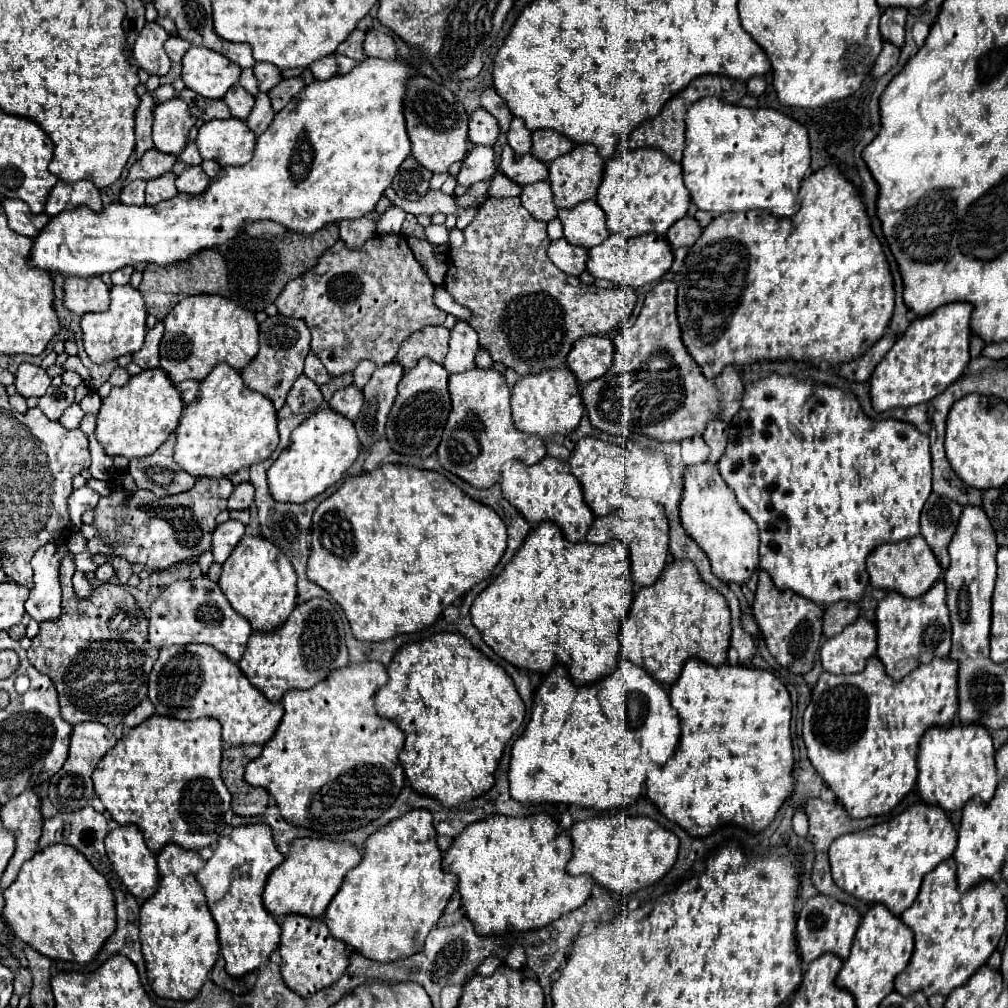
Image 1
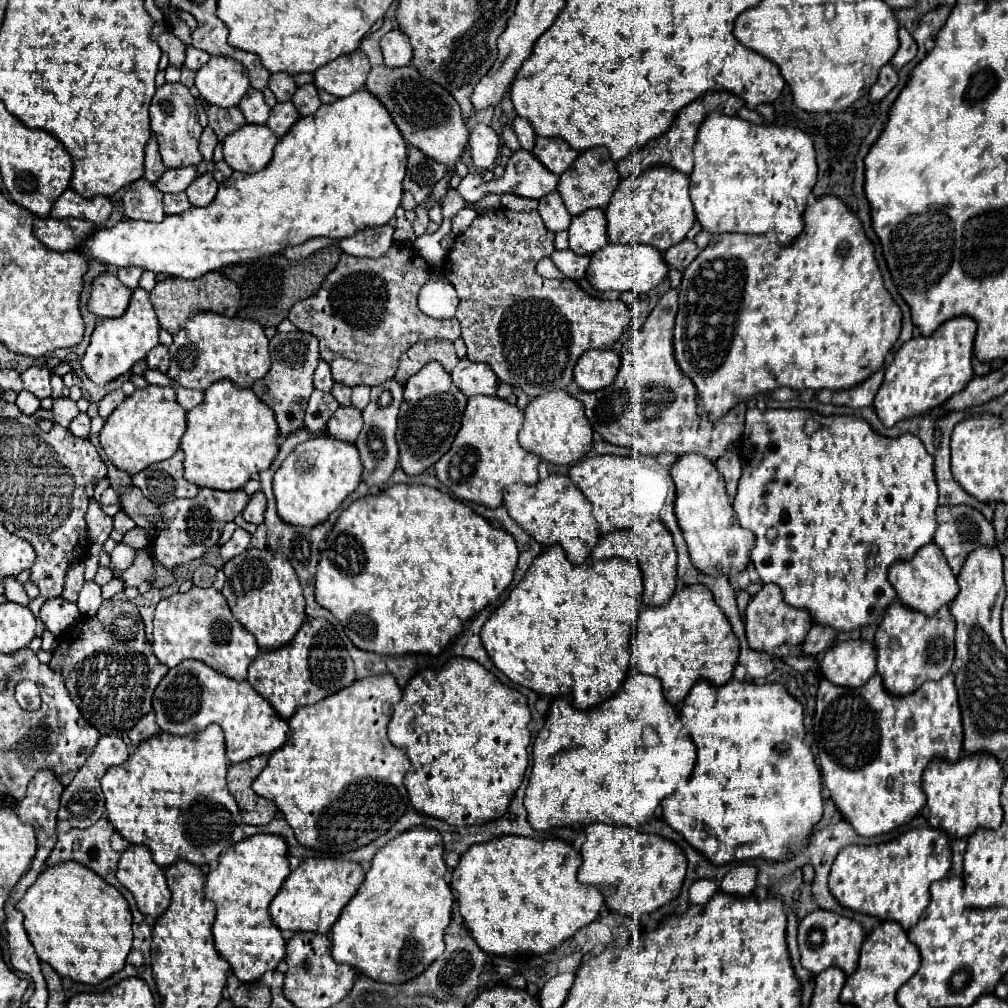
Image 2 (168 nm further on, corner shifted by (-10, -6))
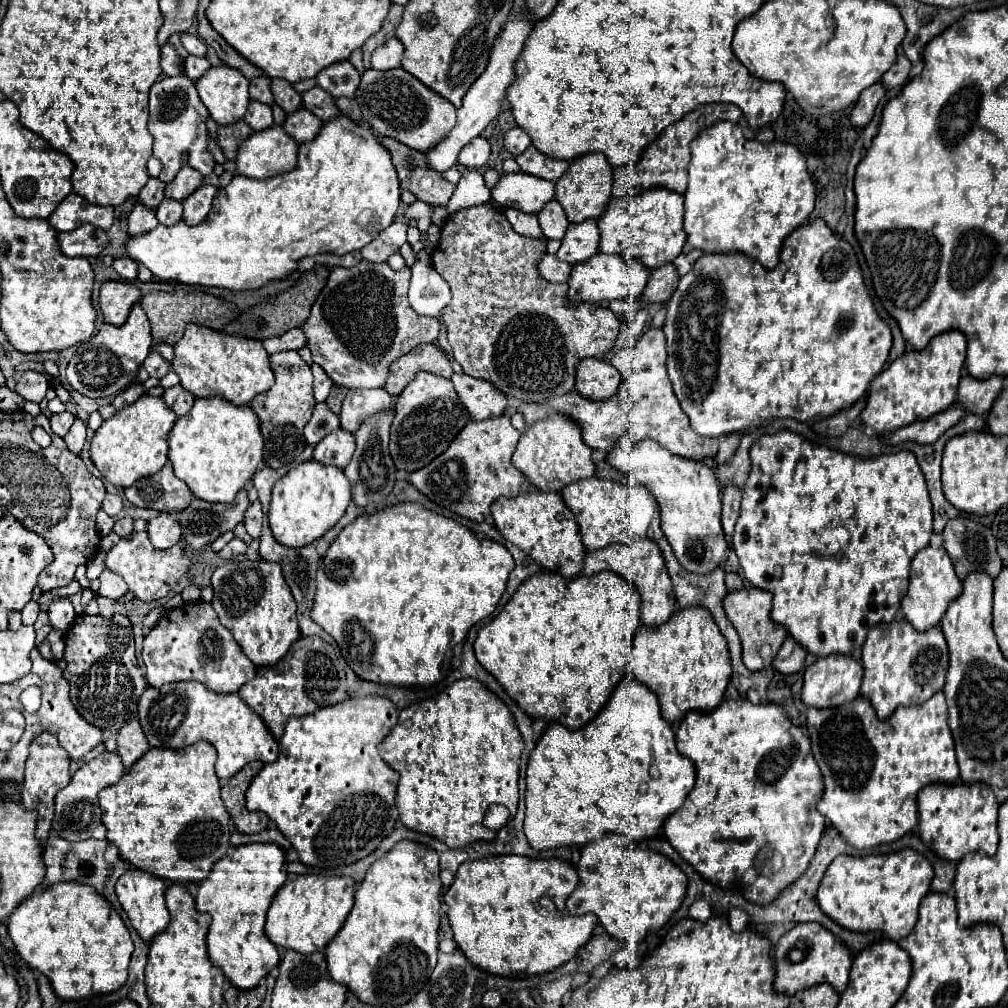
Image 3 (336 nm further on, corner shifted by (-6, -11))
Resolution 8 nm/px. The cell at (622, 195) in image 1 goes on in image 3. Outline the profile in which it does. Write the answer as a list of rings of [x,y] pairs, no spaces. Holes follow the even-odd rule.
[[[649,188],[633,198],[613,198],[597,220],[601,242],[599,250],[605,254],[623,254],[633,262],[643,262],[649,270],[673,262],[687,242],[683,230],[683,196],[667,188]]]

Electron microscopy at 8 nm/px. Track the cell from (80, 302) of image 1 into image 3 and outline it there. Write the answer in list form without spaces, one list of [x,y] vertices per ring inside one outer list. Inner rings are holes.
[[[107,280],[103,282],[99,292],[99,306],[101,306],[103,318],[105,322],[115,326],[121,326],[127,320],[131,306],[139,300],[141,300],[141,292],[129,282]]]

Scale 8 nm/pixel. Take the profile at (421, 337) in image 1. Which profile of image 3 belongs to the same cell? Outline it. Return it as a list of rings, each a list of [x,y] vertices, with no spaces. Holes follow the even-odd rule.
[[[419,344],[409,354],[397,358],[391,364],[385,390],[391,396],[399,396],[403,392],[403,388],[413,380],[413,376],[421,370],[443,376],[443,378],[453,376],[449,358],[437,344]]]

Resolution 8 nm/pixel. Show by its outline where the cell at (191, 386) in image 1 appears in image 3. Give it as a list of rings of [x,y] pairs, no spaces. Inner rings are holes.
[[[173,386],[173,388],[167,388],[167,390],[165,390],[163,400],[169,404],[169,408],[171,408],[177,416],[185,416],[185,414],[193,408],[195,396],[191,396],[191,392],[183,390],[181,386]]]

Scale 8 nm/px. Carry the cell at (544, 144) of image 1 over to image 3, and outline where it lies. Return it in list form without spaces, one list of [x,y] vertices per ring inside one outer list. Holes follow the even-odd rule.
[[[535,146],[527,148],[527,152],[519,154],[515,160],[523,172],[527,172],[531,176],[539,176],[543,180],[551,180],[551,182],[559,180],[559,176],[569,168],[567,160],[559,160],[559,158],[541,154]]]

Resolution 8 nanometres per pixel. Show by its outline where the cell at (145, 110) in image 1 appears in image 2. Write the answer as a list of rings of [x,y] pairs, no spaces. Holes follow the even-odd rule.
[[[151,137],[151,141],[147,143],[147,149],[145,149],[145,177],[151,183],[157,183],[165,171],[167,171],[167,167],[161,161],[157,141],[155,141],[155,137]]]

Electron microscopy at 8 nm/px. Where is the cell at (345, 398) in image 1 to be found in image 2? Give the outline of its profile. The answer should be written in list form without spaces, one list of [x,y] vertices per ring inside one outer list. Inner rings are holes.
[[[339,407],[333,417],[327,423],[327,435],[331,439],[339,439],[345,443],[355,443],[359,431],[363,427],[363,419],[361,419],[361,411],[355,407]]]

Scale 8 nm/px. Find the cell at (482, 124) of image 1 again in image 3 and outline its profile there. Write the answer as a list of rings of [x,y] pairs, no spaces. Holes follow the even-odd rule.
[[[477,136],[467,146],[463,146],[463,150],[459,152],[457,162],[467,166],[467,168],[481,168],[483,164],[487,164],[489,156],[491,156],[489,142],[483,136]]]

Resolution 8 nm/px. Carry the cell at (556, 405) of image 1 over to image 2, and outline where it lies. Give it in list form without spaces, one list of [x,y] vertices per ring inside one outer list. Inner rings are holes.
[[[561,389],[539,395],[529,401],[525,409],[525,423],[519,431],[519,443],[523,449],[535,453],[545,463],[573,465],[591,451],[593,429],[585,417],[583,405],[573,399],[565,389]]]

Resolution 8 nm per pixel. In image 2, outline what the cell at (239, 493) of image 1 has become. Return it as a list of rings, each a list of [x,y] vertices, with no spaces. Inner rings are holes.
[[[257,491],[257,493],[251,497],[251,501],[249,501],[249,505],[245,507],[245,511],[243,511],[245,521],[255,523],[255,525],[261,525],[261,523],[263,523],[265,507],[267,507],[267,499],[265,499],[263,491]]]

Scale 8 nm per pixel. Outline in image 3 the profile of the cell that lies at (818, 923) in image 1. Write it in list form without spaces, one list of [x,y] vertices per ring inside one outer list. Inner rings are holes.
[[[819,922],[797,924],[793,930],[785,932],[775,946],[775,964],[777,964],[775,990],[785,992],[785,994],[787,992],[795,994],[813,984],[827,982],[837,992],[843,992],[849,984],[851,960],[853,960],[851,950],[837,936],[833,936],[827,928],[823,928]]]

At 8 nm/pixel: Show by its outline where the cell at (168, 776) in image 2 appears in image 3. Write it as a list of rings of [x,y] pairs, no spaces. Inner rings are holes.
[[[207,740],[187,750],[151,748],[117,784],[99,792],[107,840],[119,848],[121,858],[173,882],[199,882],[209,876],[231,838],[231,816],[219,796],[215,760],[217,752]]]

